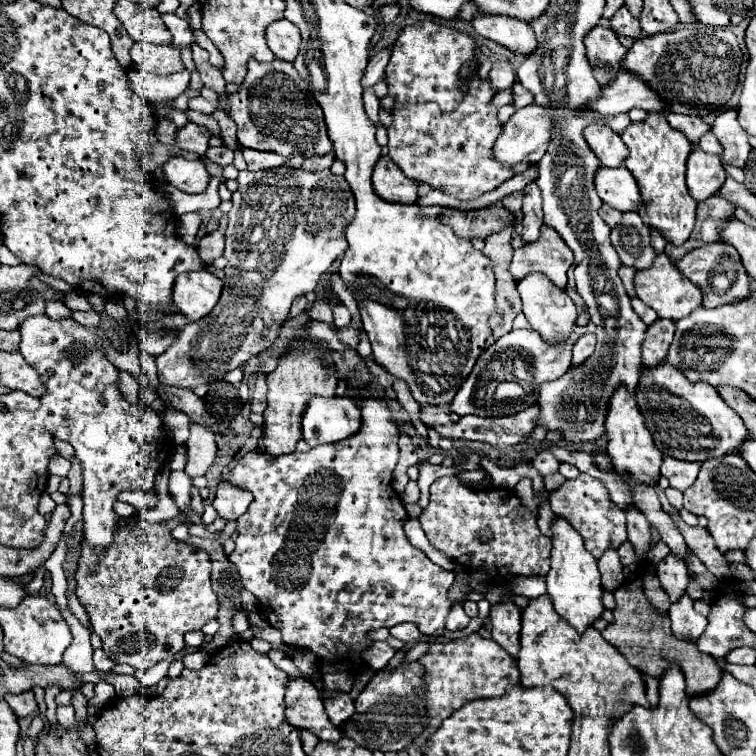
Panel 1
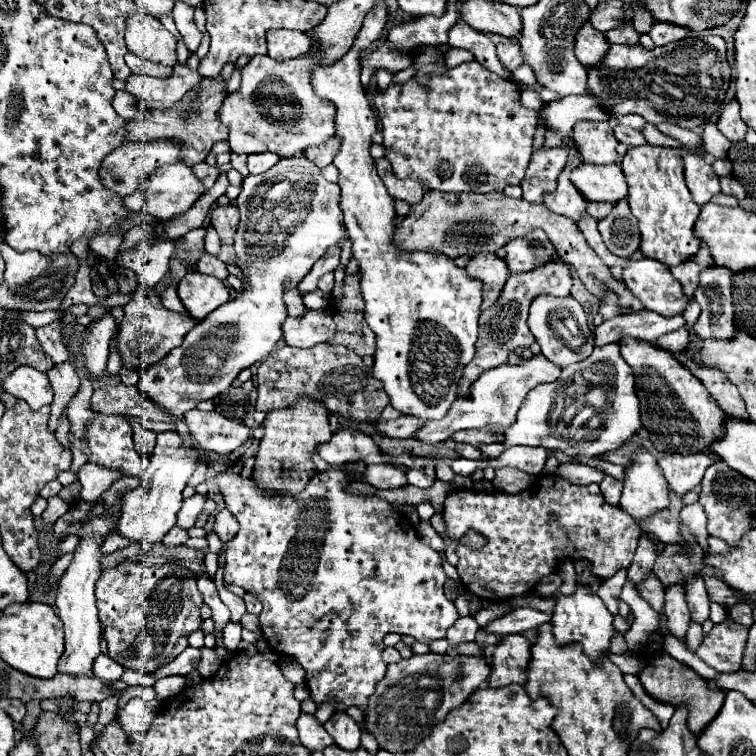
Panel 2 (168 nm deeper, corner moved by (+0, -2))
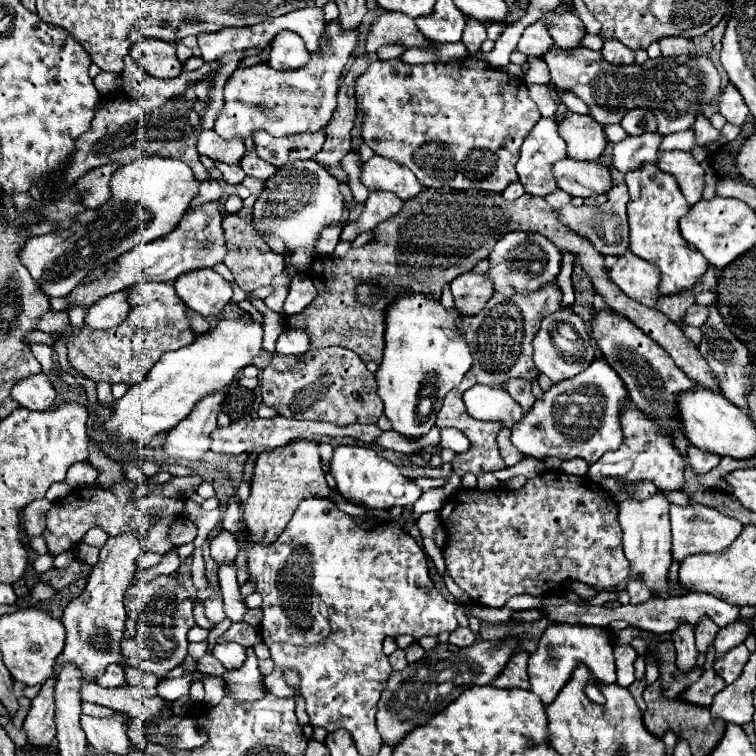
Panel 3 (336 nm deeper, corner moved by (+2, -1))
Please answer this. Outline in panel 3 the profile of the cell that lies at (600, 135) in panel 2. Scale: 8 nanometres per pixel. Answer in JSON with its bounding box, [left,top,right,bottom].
[558,112,608,160]

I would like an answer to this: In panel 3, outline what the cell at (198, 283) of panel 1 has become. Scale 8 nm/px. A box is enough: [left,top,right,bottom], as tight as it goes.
[174,268,232,318]

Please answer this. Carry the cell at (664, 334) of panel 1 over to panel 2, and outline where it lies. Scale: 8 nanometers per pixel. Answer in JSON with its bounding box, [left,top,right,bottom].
[656,327,690,353]

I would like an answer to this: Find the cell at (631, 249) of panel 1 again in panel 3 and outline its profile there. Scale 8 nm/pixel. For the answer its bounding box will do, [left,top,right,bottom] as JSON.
[558,182,630,256]

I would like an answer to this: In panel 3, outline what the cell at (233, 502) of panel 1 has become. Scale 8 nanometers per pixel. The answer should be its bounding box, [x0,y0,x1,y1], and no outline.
[210,530,238,564]

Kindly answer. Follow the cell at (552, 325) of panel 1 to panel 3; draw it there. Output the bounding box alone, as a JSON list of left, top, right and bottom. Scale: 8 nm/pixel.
[532,308,596,382]

